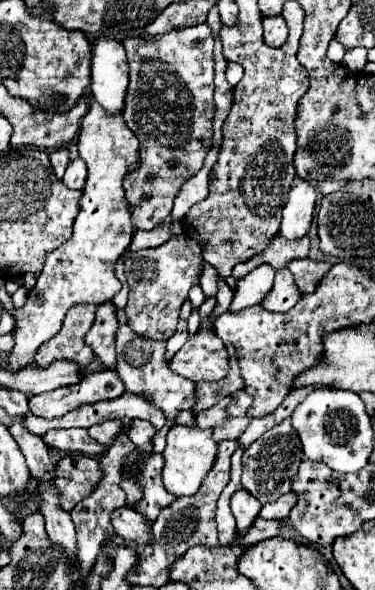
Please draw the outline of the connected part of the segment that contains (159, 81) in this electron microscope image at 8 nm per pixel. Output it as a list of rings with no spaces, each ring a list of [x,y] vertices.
[[[197,24],[167,34],[139,38],[131,34],[123,42],[129,58],[129,90],[125,98],[125,124],[139,138],[141,166],[131,172],[125,182],[125,198],[133,212],[133,224],[137,230],[149,230],[163,224],[173,208],[177,190],[185,180],[195,176],[207,152],[213,146],[213,32],[207,24]]]

